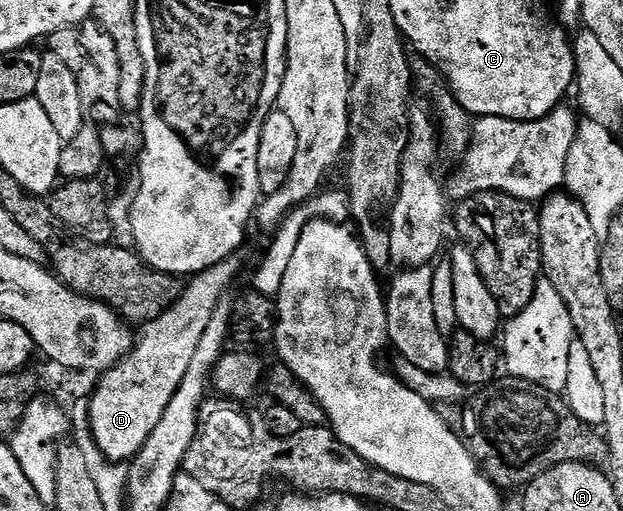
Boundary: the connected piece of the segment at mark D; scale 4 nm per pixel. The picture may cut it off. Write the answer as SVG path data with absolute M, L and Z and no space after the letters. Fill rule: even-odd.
M238 256L229 257L226 261L209 267L203 273L196 273L186 282L180 292L179 299L171 305L157 319L146 322L142 326L143 338L134 342L133 348L119 364L106 370L99 378L95 392L89 398L91 434L99 444L99 450L111 461L127 463L134 459L143 449L146 441L153 434L154 429L165 415L166 408L174 398L174 393L181 387L185 373L189 371L189 363L193 363L193 354L197 352L197 343L201 343L201 335L205 335L205 327L221 307L223 296L227 288L235 281L239 273Z

